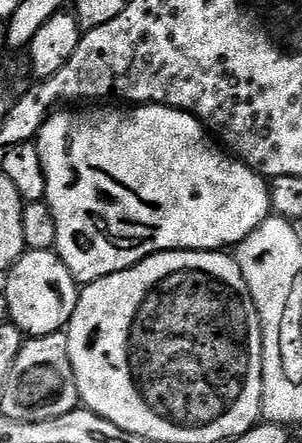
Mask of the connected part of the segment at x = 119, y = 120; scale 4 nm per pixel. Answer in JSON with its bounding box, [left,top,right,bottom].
[36,104,271,286]

